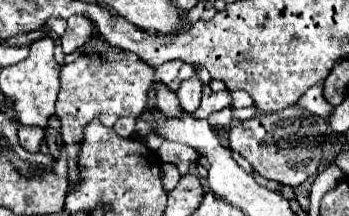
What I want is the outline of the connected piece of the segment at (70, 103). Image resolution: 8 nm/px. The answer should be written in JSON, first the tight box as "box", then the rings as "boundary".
{"box":[56,35,154,191],"boundary":[[[96,35],[86,41],[80,49],[80,55],[70,65],[62,67],[60,73],[60,93],[56,115],[62,121],[62,139],[68,153],[68,189],[74,191],[78,185],[78,151],[84,137],[84,127],[92,119],[100,119],[106,127],[114,127],[120,117],[140,115],[146,107],[146,93],[154,81],[154,69],[134,57],[134,53],[126,53],[124,49],[112,47],[110,43],[98,39]]]}

